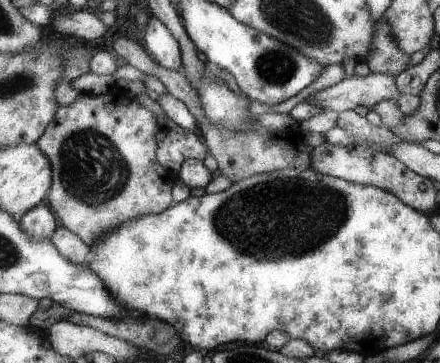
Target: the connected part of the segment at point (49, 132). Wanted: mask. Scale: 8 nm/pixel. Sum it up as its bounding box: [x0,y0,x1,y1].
[36,85,177,248]

